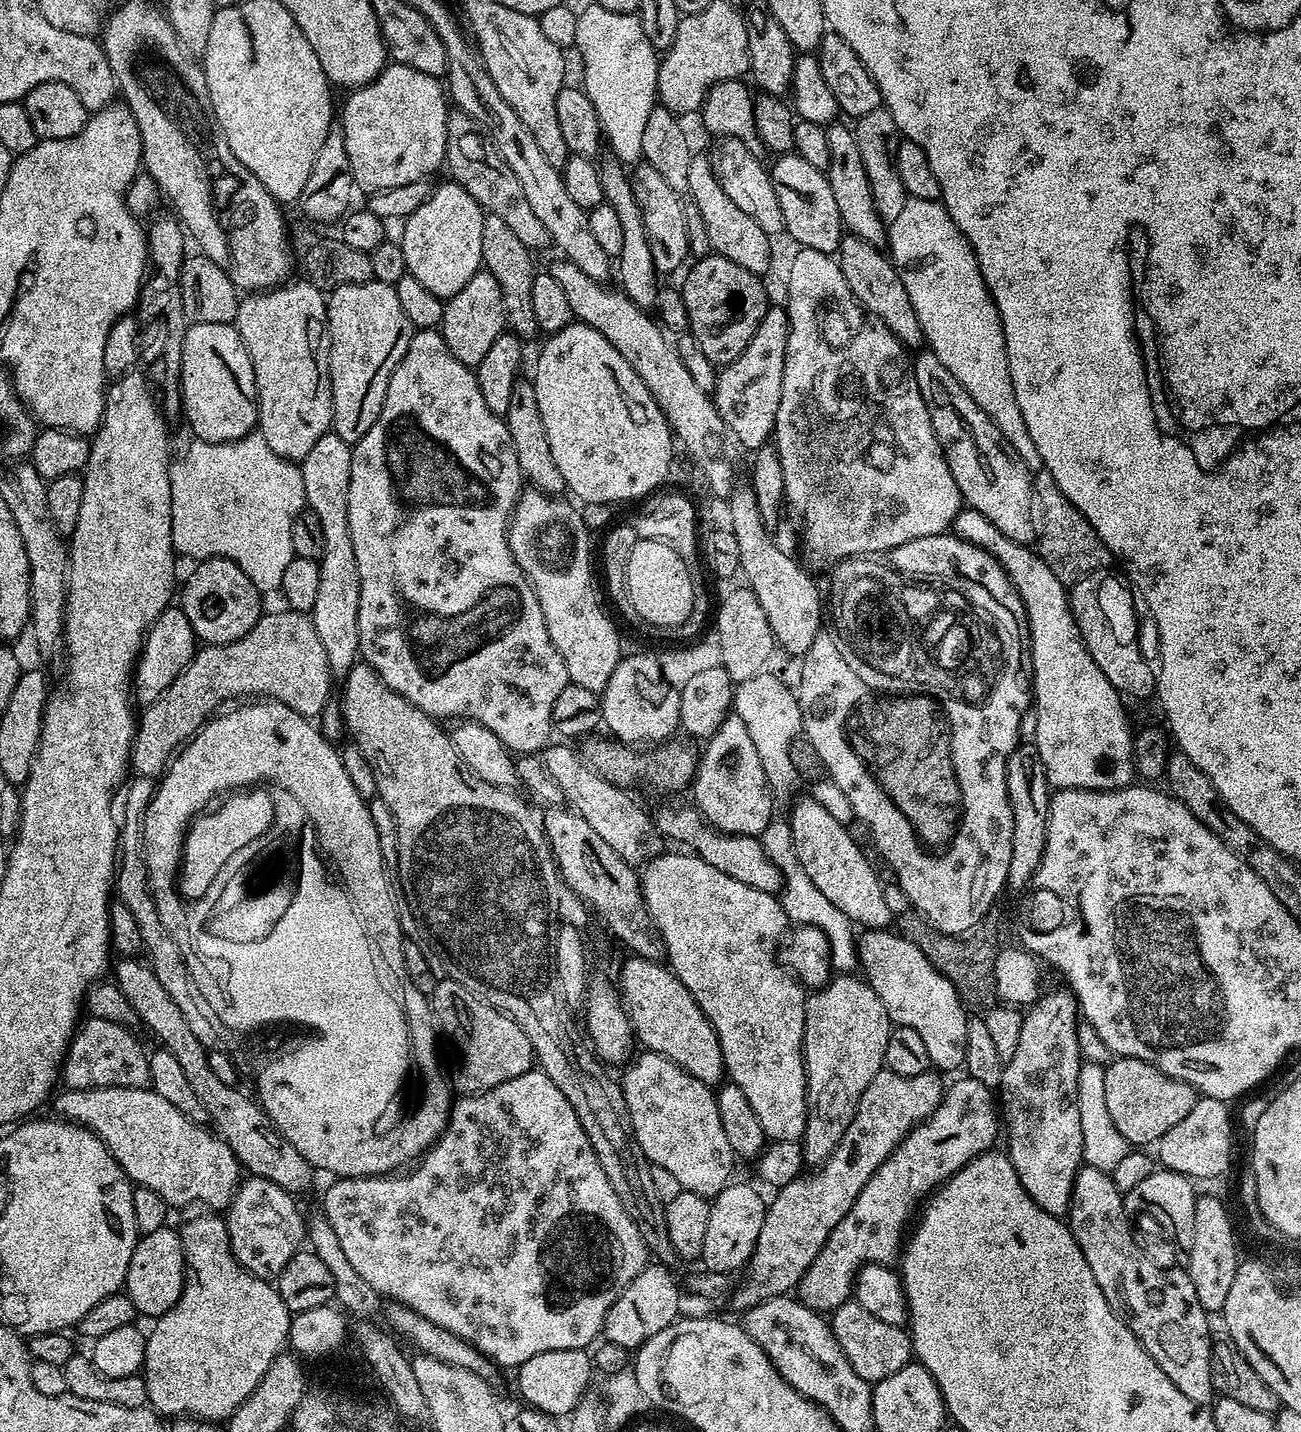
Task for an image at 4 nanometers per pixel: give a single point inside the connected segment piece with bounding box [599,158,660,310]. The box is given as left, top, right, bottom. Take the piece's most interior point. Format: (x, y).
(635, 268)

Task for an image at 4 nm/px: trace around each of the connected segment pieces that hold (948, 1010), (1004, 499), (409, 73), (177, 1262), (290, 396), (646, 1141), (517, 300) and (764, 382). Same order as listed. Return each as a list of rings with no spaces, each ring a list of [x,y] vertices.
[[[864,930],[858,936],[858,964],[862,972],[864,968],[863,975],[874,994],[882,998],[893,1025],[910,1026],[918,1030],[918,1035],[922,1037],[922,1042],[930,1053],[931,1067],[941,1073],[952,1072],[955,1068],[963,1069],[966,1058],[966,1026],[970,1016],[954,986],[928,961],[926,954],[922,954],[922,950],[918,950],[918,946],[903,934],[892,930]]]
[[[931,350],[917,351],[912,360],[912,369],[918,382],[918,390],[922,390],[922,402],[926,402],[926,410],[930,410],[930,422],[950,466],[950,474],[954,474],[954,482],[958,482],[963,503],[990,518],[990,522],[994,522],[994,526],[998,526],[998,530],[1002,530],[1006,538],[1025,546],[1031,545],[1038,536],[1038,520],[1034,515],[1034,473],[1028,469],[1026,462],[1022,462],[1014,446],[1010,446],[1002,430],[994,426],[994,422],[978,406],[978,402],[974,402],[970,394],[966,394],[958,378],[954,378],[954,374],[950,374],[950,370],[946,370],[946,366],[938,362]]]
[[[392,62],[369,84],[347,96],[338,128],[344,133],[352,183],[357,189],[365,188],[365,193],[371,194],[413,184],[431,177],[431,172],[445,163],[450,100],[437,77]]]
[[[165,1226],[153,1232],[145,1232],[137,1239],[124,1279],[124,1288],[141,1317],[155,1318],[166,1314],[166,1310],[180,1301],[184,1289],[184,1251],[180,1233],[175,1227]]]
[[[293,279],[278,288],[245,295],[234,321],[238,334],[244,339],[256,375],[258,430],[274,454],[293,462],[303,462],[314,442],[326,435],[332,426],[332,383],[328,373],[328,301],[321,289],[309,284],[307,279],[299,279]]]
[[[641,1051],[627,1061],[623,1069],[624,1080],[619,1081],[621,1091],[626,1098],[626,1110],[630,1114],[632,1133],[636,1145],[649,1165],[670,1170],[674,1178],[678,1178],[681,1189],[709,1198],[718,1195],[733,1179],[732,1160],[734,1153],[727,1142],[722,1120],[718,1116],[716,1105],[717,1093],[709,1085],[703,1084],[686,1070],[682,1070],[670,1058],[657,1052]]]
[[[485,215],[482,222],[483,267],[490,274],[494,274],[494,278],[498,278],[507,327],[521,338],[537,335],[538,332],[530,295],[538,271],[537,265],[532,265],[532,256],[530,249],[510,231],[509,224],[502,222],[502,218],[497,216]]]
[[[769,307],[762,322],[758,322],[758,330],[754,330],[754,338],[750,338],[746,350],[742,350],[742,354],[732,365],[719,369],[714,393],[716,409],[724,420],[725,429],[731,435],[733,432],[737,442],[745,444],[749,450],[767,445],[775,433],[778,402],[782,398],[782,374],[787,345],[787,307]]]

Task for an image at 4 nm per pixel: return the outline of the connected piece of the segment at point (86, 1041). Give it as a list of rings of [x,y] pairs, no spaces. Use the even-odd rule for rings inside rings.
[[[97,1016],[85,1019],[76,1029],[68,1052],[64,1056],[62,1080],[69,1089],[74,1088],[147,1088],[150,1078],[150,1066],[148,1065],[149,1053],[144,1052],[140,1045],[137,1033],[131,1028],[123,1028],[118,1022],[103,1020]]]

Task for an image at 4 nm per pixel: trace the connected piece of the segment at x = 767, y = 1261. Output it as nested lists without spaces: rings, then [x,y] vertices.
[[[887,1070],[874,1074],[870,1086],[866,1086],[866,1094],[862,1094],[862,1098],[858,1102],[858,1110],[854,1114],[850,1126],[846,1126],[846,1132],[842,1134],[838,1146],[834,1146],[834,1150],[827,1156],[823,1164],[813,1171],[816,1173],[813,1176],[804,1174],[792,1180],[785,1188],[779,1189],[775,1193],[776,1197],[770,1200],[765,1207],[762,1230],[758,1234],[758,1242],[754,1246],[752,1257],[748,1260],[746,1271],[743,1273],[743,1275],[745,1274],[744,1281],[741,1284],[739,1281],[730,1292],[730,1301],[732,1300],[732,1304],[737,1310],[753,1308],[775,1296],[791,1293],[799,1285],[805,1270],[811,1266],[814,1258],[822,1250],[826,1238],[830,1238],[834,1226],[838,1226],[838,1222],[842,1222],[842,1218],[846,1218],[850,1206],[854,1206],[858,1194],[862,1194],[862,1186],[866,1186],[866,1182],[875,1174],[878,1166],[882,1166],[882,1162],[886,1162],[886,1158],[900,1145],[904,1135],[914,1125],[921,1124],[923,1120],[928,1119],[932,1115],[932,1111],[940,1105],[946,1088],[943,1083],[940,1085],[939,1078],[941,1079],[932,1070],[913,1076],[894,1074]]]

